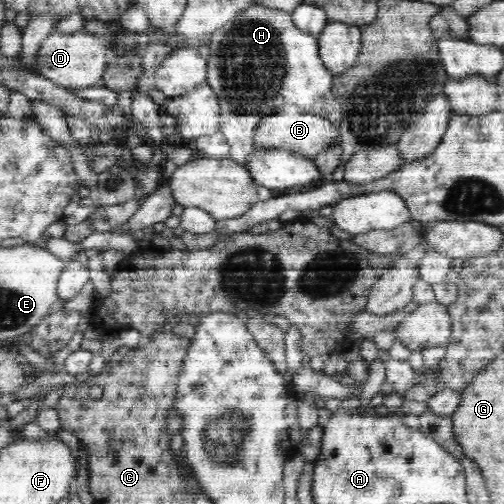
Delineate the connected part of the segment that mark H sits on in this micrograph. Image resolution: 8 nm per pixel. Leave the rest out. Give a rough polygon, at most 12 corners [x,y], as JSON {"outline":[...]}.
{"outline":[[261,5],[211,34],[229,157],[258,120],[310,110],[335,75],[315,35]]}

